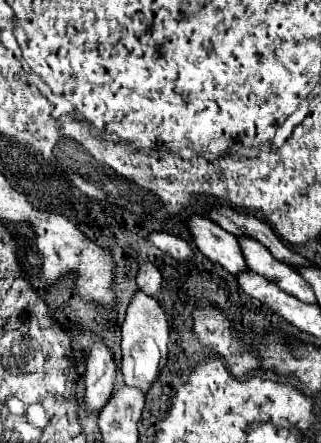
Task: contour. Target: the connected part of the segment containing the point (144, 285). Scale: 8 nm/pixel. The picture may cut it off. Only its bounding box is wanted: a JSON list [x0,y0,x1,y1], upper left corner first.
[137,262,163,298]

